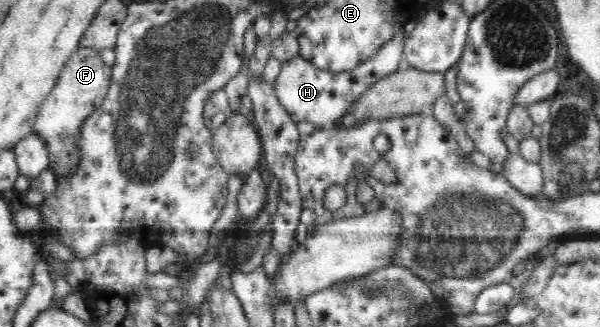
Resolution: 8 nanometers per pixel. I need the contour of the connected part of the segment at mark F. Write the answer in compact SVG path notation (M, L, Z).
M79 47L70 55L63 66L53 89L41 103L39 115L35 118L33 132L43 138L49 150L49 169L55 177L68 176L78 166L78 138L82 123L92 117L105 101L110 86L111 66L101 60L101 53L95 49Z

